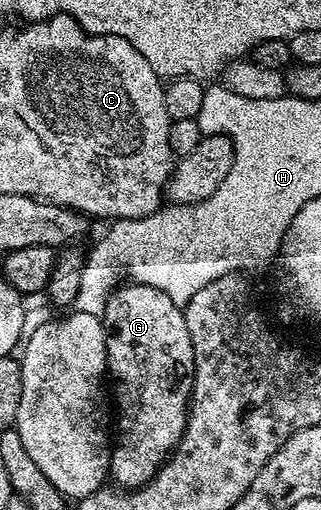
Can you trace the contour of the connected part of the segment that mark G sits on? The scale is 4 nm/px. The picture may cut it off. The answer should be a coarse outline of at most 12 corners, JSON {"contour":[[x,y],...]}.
{"contour":[[143,283],[101,315],[118,382],[110,474],[146,486],[186,428],[183,308]]}

